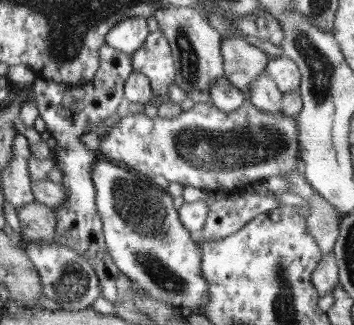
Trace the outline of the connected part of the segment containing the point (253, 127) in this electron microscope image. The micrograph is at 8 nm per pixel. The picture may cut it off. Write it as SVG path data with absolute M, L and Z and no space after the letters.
M245 101L243 106L234 112L222 112L214 107L212 103L198 103L194 105L192 109L188 111L182 111L178 117L173 119L161 119L160 117L150 119L150 117L147 117L145 113L138 113L136 115L129 115L124 117L124 119L121 119L117 125L114 125L114 128L110 129L110 131L106 133L106 137L100 141L99 154L108 160L111 160L112 162L124 163L124 165L128 165L128 169L138 171L143 175L146 175L149 179L156 177L156 175L162 175L162 177L165 177L169 182L180 183L180 185L183 186L192 185L192 187L198 187L198 189L211 194L215 192L225 192L230 194L233 192L242 191L243 186L246 183L260 181L264 177L270 175L284 176L292 170L298 170L298 168L294 166L299 163L299 154L297 153L296 142L297 127L297 118L286 116L282 111L278 112L278 114L264 113L264 111L258 110L258 108L253 106L252 103L248 101Z

